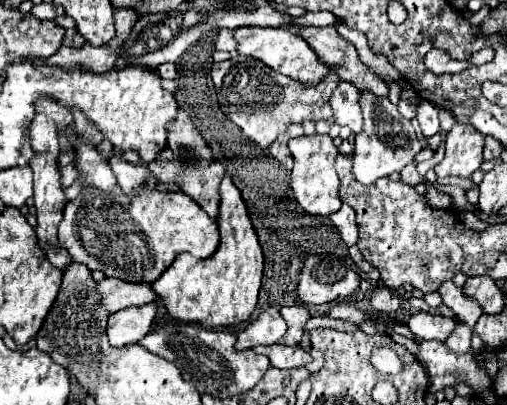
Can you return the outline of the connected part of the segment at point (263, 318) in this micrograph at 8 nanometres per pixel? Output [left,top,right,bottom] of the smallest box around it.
[236,308,286,350]

